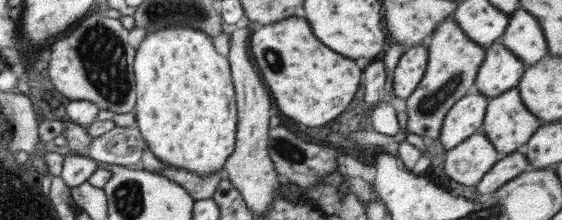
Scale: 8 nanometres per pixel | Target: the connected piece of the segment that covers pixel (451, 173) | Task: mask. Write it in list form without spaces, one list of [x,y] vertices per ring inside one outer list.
[[[478,131],[447,150],[443,162],[444,174],[464,186],[476,184],[500,158],[487,137]]]

